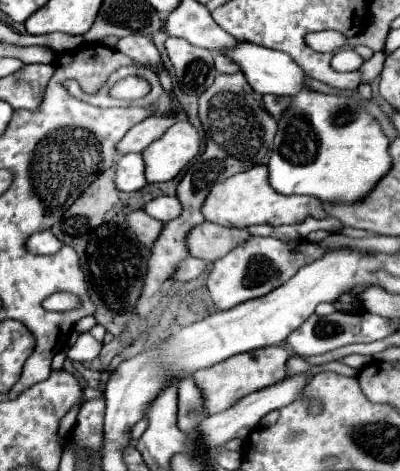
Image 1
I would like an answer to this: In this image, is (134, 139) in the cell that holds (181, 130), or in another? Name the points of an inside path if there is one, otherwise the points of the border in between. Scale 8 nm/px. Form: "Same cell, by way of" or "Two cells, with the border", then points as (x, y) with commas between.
Two cells, with the border (141, 153), (150, 143), (159, 139), (176, 121), (183, 118)

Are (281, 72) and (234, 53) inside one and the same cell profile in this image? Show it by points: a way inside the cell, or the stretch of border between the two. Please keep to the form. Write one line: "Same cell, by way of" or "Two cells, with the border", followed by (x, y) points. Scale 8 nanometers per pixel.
Same cell, by way of (258, 62)

